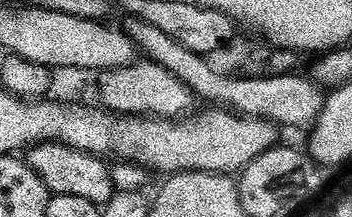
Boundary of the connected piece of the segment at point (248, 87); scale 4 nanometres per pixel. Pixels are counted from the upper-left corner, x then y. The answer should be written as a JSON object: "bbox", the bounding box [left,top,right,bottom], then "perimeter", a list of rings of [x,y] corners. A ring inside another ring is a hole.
{"bbox":[122,17,326,129],"perimeter":[[[128,17],[122,25],[122,30],[136,45],[137,50],[147,60],[153,61],[158,67],[166,67],[174,79],[178,79],[197,98],[212,101],[213,106],[223,107],[242,117],[256,117],[259,121],[271,121],[277,127],[285,125],[288,129],[304,129],[316,124],[324,110],[326,93],[321,86],[307,76],[289,75],[287,77],[237,77],[227,72],[215,73],[208,66],[209,58],[202,53],[189,51],[182,47],[170,35],[158,31],[158,27],[150,27],[150,23],[142,23],[137,17]]]}

